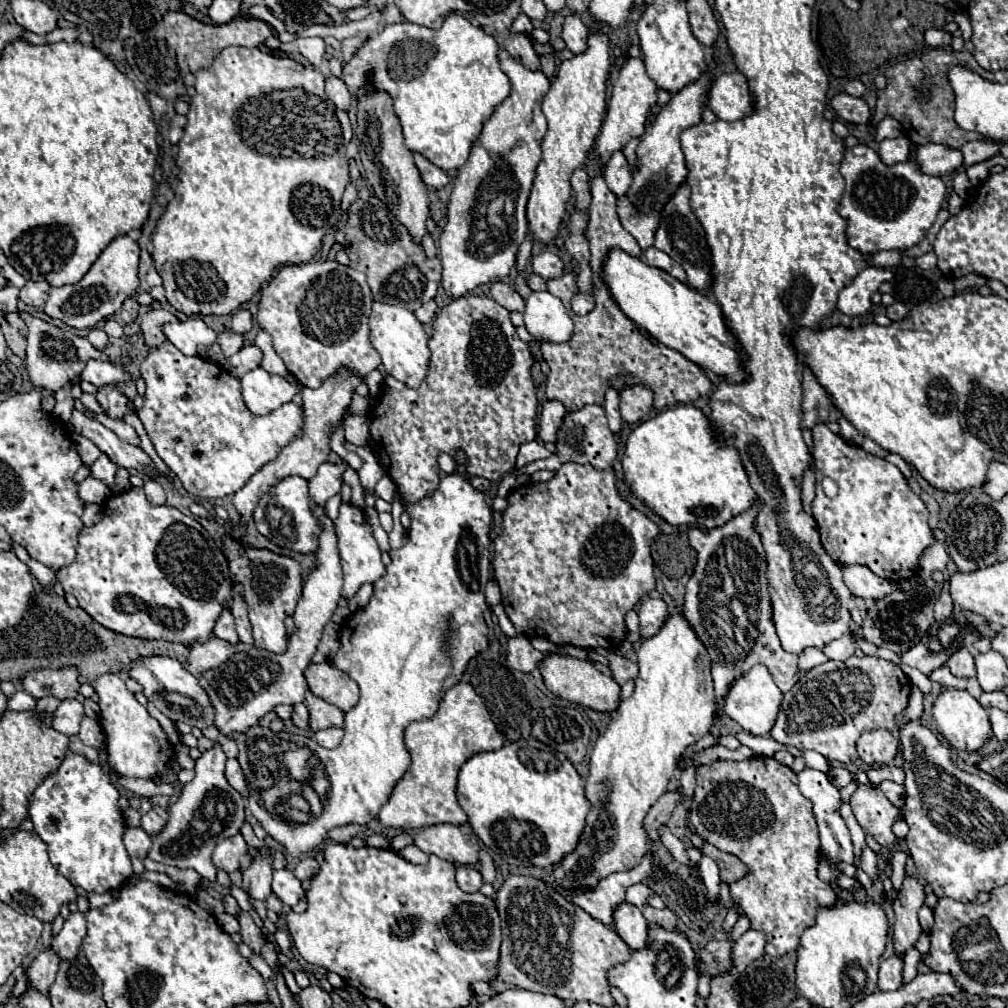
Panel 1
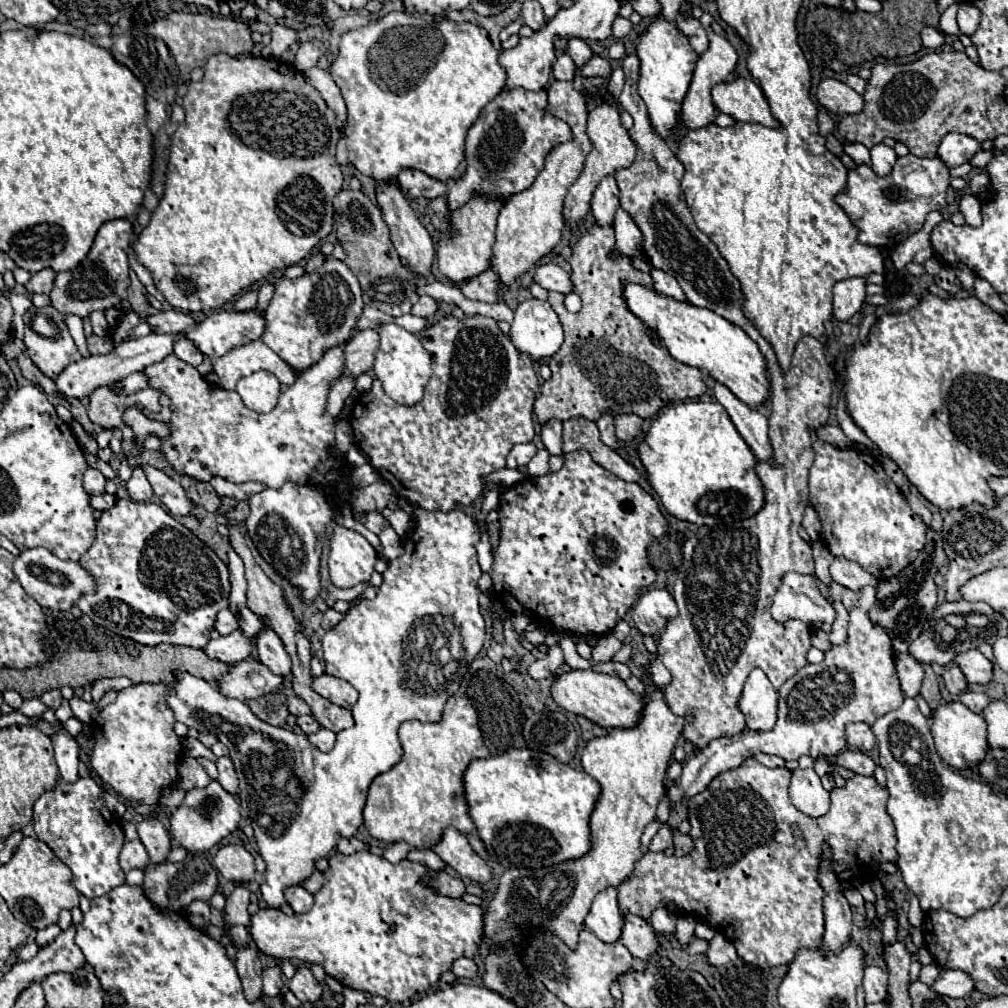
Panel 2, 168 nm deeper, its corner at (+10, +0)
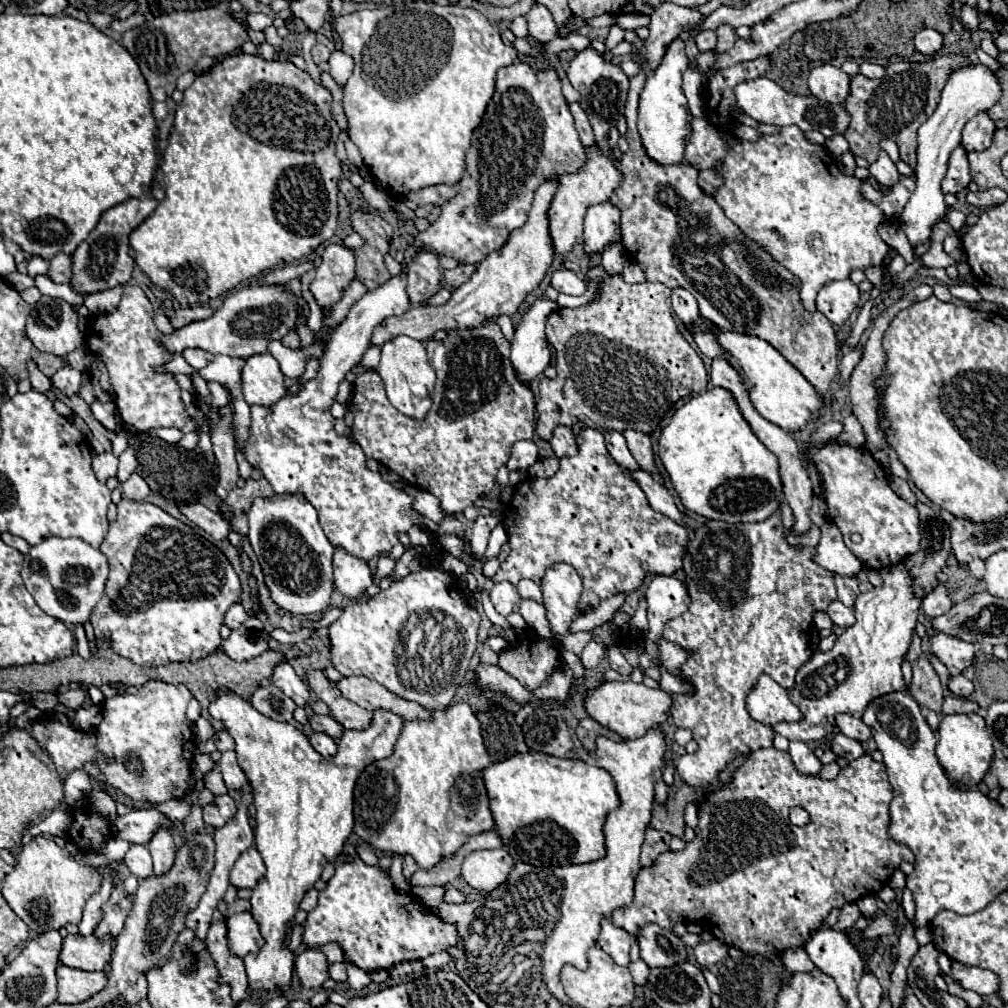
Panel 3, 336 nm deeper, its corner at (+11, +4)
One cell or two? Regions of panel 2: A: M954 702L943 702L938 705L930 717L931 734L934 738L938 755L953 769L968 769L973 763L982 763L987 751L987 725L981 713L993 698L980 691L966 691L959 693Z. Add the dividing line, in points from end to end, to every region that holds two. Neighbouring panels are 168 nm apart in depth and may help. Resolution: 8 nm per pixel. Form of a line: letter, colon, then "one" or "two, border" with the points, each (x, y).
A: two, border (956, 699), (968, 707), (980, 714)

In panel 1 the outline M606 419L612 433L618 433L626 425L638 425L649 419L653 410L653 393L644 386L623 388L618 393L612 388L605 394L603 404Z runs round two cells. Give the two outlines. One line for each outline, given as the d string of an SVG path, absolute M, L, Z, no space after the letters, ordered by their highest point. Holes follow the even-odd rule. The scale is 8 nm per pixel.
M638 385L623 388L619 396L624 424L638 425L649 419L650 411L653 410L653 393L650 388Z
M612 388L608 389L605 394L603 408L612 433L618 433L625 426L621 417L619 404L620 396L617 390Z

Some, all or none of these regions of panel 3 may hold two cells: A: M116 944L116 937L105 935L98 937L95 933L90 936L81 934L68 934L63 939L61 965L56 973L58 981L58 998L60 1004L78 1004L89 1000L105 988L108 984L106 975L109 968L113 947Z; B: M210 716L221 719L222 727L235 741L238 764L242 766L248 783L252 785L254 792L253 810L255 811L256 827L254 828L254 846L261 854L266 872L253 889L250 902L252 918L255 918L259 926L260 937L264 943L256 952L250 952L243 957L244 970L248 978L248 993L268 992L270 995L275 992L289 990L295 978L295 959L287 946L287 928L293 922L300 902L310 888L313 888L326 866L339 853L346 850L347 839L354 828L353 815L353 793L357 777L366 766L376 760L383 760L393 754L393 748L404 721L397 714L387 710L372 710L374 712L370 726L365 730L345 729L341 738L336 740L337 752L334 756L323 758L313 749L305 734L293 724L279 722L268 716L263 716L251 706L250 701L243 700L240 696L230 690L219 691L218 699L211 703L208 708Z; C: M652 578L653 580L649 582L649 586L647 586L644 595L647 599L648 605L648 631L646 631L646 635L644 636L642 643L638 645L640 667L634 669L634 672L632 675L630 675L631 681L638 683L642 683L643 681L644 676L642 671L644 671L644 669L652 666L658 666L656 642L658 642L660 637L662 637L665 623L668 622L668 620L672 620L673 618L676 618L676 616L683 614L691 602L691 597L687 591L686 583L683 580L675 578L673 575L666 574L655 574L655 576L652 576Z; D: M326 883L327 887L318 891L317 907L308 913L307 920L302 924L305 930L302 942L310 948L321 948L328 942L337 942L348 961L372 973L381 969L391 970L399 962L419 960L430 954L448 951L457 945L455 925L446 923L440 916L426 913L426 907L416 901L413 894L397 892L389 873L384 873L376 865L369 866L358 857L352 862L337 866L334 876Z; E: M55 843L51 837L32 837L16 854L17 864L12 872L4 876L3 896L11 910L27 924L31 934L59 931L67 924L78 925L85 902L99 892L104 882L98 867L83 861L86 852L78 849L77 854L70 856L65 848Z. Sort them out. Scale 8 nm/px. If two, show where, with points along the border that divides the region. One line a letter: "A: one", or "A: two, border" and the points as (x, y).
A: two, border (61, 964), (85, 970), (102, 969), (106, 971)
B: one
C: one
D: one
E: one

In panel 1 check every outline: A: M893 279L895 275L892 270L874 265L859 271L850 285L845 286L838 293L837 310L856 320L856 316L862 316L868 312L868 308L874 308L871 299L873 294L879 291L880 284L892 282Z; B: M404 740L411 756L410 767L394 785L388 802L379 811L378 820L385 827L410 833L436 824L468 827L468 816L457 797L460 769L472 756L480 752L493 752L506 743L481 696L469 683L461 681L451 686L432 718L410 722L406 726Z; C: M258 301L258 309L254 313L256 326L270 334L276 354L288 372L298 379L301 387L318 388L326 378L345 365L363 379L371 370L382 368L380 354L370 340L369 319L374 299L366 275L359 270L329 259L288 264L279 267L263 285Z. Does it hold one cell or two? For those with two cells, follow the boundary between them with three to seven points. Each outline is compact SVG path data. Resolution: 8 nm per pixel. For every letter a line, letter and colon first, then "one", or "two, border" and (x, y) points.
A: one
B: one
C: one

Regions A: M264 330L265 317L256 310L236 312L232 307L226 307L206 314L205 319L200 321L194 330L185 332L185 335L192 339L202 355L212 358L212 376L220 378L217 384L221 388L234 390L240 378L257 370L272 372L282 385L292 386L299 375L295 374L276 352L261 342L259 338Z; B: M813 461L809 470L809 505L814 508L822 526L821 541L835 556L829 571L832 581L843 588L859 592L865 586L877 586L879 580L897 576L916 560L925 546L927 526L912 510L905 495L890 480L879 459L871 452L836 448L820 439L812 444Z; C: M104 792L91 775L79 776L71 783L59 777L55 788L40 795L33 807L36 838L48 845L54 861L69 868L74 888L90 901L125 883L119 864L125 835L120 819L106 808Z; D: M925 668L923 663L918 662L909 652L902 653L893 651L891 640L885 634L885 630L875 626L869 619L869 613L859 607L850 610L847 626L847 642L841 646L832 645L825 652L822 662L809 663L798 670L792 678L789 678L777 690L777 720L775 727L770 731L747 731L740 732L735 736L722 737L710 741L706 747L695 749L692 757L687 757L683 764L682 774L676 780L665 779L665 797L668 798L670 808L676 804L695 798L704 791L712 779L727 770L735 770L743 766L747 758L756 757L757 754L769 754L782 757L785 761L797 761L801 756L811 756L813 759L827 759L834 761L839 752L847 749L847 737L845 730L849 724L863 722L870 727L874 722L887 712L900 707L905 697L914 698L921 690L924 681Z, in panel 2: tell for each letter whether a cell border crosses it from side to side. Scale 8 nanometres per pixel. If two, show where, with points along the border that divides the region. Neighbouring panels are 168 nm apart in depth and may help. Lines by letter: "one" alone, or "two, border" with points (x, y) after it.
A: two, border (258, 339), (232, 347), (213, 361)
B: two, border (835, 557), (843, 556), (857, 561), (878, 580)
C: one
D: two, border (894, 652), (895, 668), (901, 690), (905, 696)

